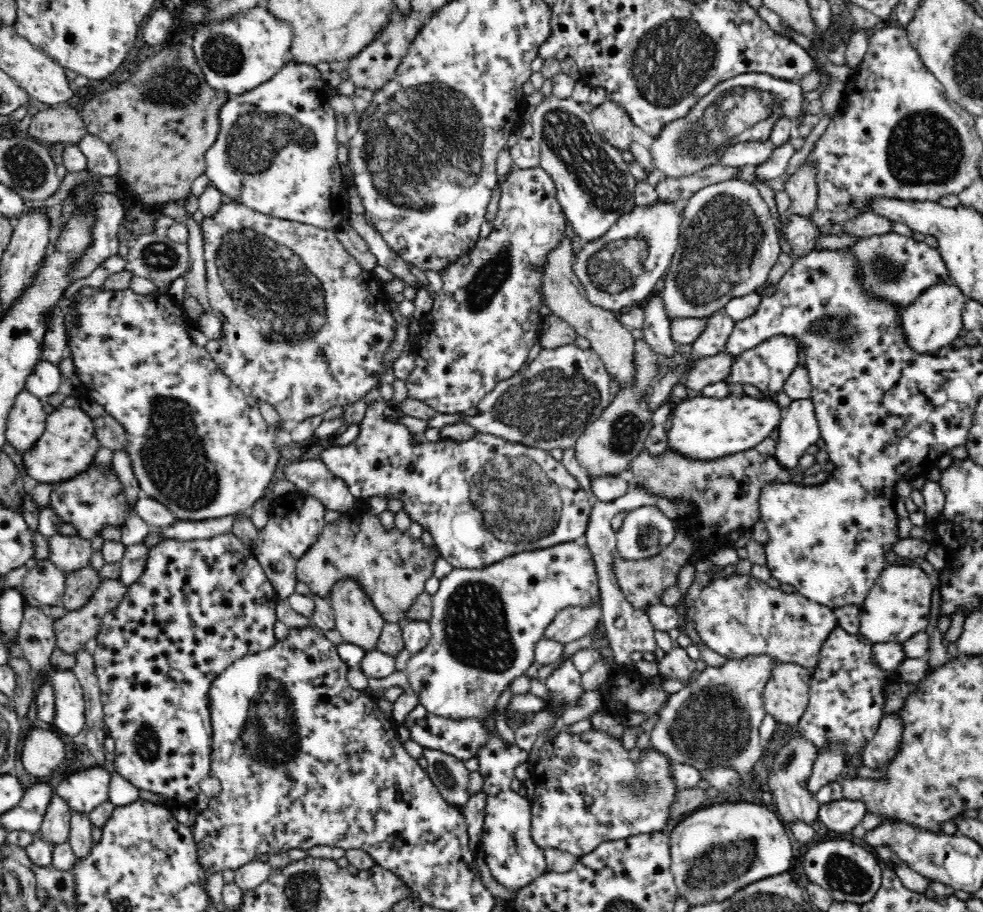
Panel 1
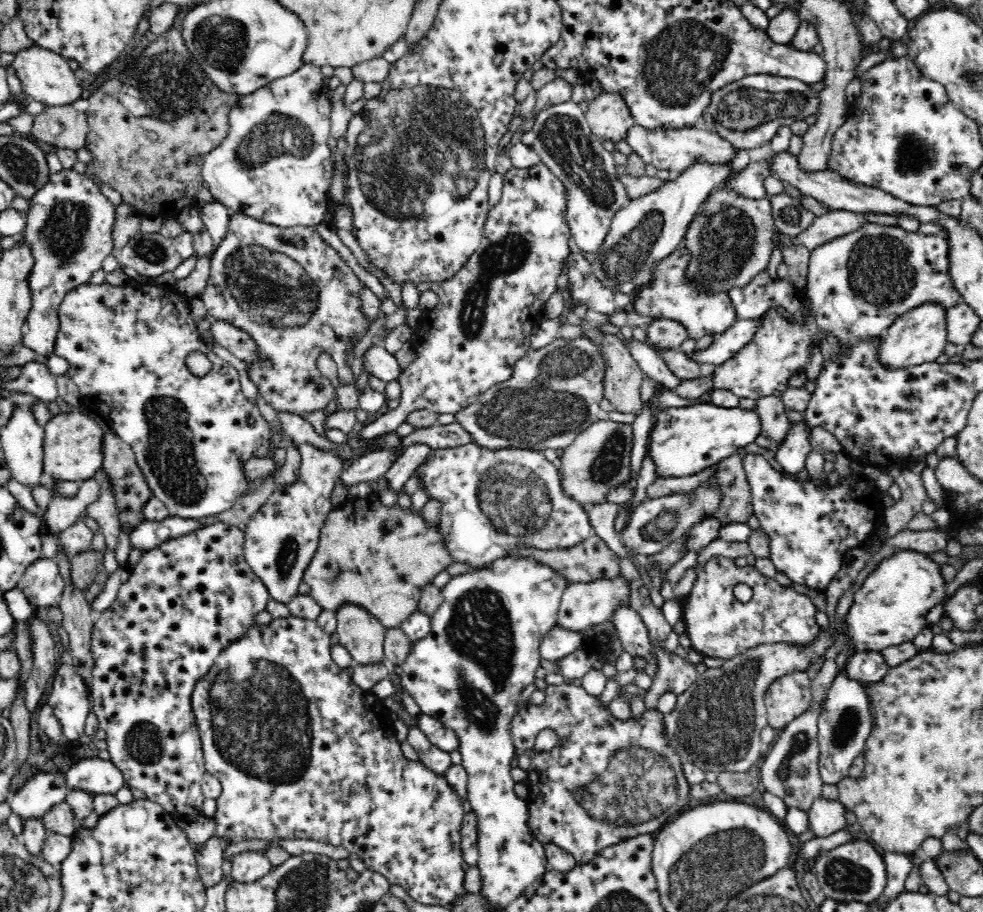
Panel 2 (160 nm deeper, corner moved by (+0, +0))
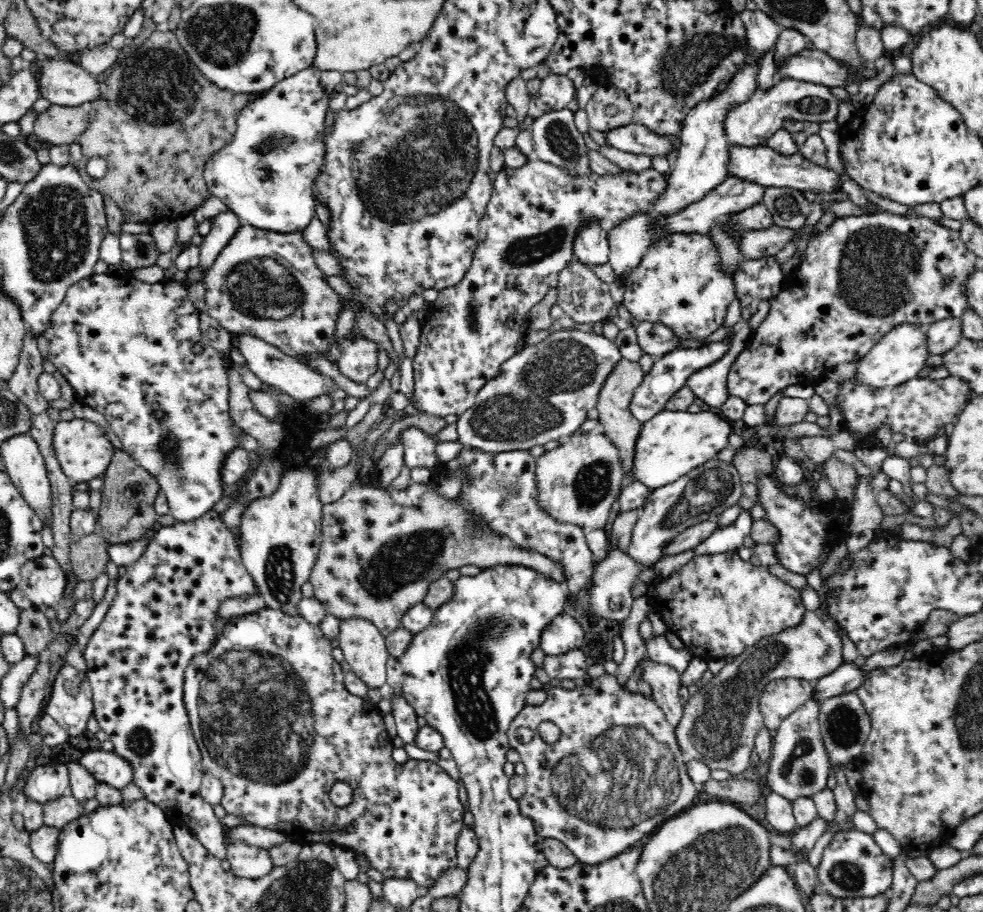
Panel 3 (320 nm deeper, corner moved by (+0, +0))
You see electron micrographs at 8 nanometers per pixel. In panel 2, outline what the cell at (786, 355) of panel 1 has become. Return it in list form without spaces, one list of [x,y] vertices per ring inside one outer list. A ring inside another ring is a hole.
[[[867,222],[861,228],[858,228],[855,232],[850,232],[845,236],[840,236],[839,238],[834,238],[830,242],[826,242],[816,249],[811,250],[809,254],[809,268],[806,278],[806,290],[804,292],[798,292],[800,295],[800,316],[791,314],[791,317],[780,315],[777,312],[776,307],[772,310],[767,310],[763,316],[760,318],[760,326],[758,326],[757,334],[753,337],[753,340],[746,344],[742,349],[740,349],[736,354],[732,355],[726,362],[712,368],[713,375],[713,386],[714,390],[725,390],[730,391],[739,398],[748,398],[752,400],[758,400],[764,397],[779,397],[787,388],[788,380],[791,376],[798,374],[799,371],[809,369],[806,368],[807,364],[811,359],[811,352],[816,348],[820,349],[821,338],[819,333],[823,331],[827,335],[827,340],[830,344],[837,343],[840,346],[854,346],[854,344],[860,344],[860,342],[868,342],[868,340],[876,340],[876,338],[881,339],[886,330],[891,326],[891,324],[905,312],[911,311],[913,308],[919,307],[923,304],[928,303],[938,303],[948,310],[953,306],[956,306],[962,302],[961,294],[956,290],[955,284],[950,277],[950,259],[948,259],[950,248],[950,241],[948,241],[948,236],[946,234],[937,235],[926,235],[918,231],[916,232],[906,232],[898,225],[895,226],[884,226],[884,224],[874,224],[872,222]]]

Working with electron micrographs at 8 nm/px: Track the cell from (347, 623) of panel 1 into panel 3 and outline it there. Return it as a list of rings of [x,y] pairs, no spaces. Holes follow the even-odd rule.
[[[352,617],[341,621],[337,639],[350,671],[364,681],[369,690],[381,690],[386,684],[389,652],[380,629],[368,620]]]

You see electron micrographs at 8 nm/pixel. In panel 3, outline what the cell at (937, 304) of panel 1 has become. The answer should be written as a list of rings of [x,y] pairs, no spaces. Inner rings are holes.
[[[901,324],[892,328],[868,354],[858,360],[852,381],[864,383],[868,389],[892,388],[902,384],[924,368],[928,358],[927,325]]]

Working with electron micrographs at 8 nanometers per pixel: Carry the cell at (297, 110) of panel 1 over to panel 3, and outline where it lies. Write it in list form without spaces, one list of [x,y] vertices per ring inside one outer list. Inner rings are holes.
[[[312,65],[280,80],[262,96],[250,101],[237,116],[237,129],[232,140],[213,153],[205,164],[203,179],[210,195],[223,201],[242,225],[277,234],[294,234],[302,233],[316,217],[317,202],[313,198],[312,184],[324,166],[324,122],[330,100],[330,93],[320,84],[321,74],[322,71]]]

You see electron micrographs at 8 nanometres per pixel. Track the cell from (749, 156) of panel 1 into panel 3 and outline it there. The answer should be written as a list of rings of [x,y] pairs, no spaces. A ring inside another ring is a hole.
[[[631,122],[603,131],[606,145],[634,154],[646,156],[665,156],[670,150],[670,139],[664,135],[652,133],[650,129]]]

